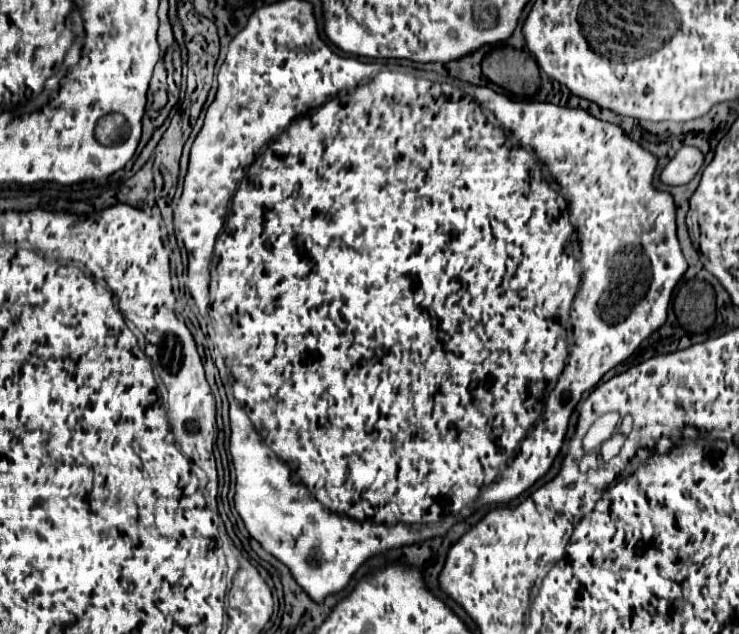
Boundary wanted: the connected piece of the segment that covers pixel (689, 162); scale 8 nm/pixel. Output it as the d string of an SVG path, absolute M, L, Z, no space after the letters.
M681 147L677 155L661 171L659 179L665 185L685 185L689 183L703 165L703 153L695 147Z

